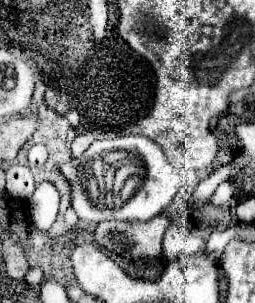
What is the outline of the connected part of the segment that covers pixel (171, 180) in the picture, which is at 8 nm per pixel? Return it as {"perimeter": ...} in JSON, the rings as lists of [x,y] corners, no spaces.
{"perimeter":[[[144,136],[144,140],[128,140],[128,144],[132,144],[132,148],[136,148],[136,152],[140,152],[140,160],[144,160],[144,168],[148,168],[148,176],[144,176],[144,184],[140,184],[140,188],[136,188],[136,196],[132,196],[132,200],[128,200],[128,204],[124,204],[124,208],[112,208],[112,212],[100,212],[102,222],[104,220],[148,222],[154,216],[162,214],[162,210],[170,204],[170,200],[178,192],[178,174],[172,168],[172,164],[166,160],[164,152],[160,150],[160,146],[156,142],[152,142],[150,138]]]}

